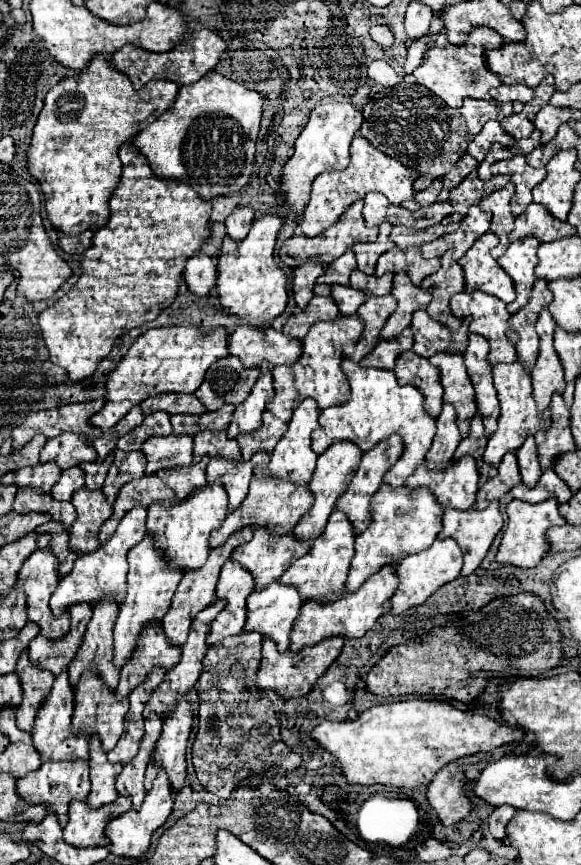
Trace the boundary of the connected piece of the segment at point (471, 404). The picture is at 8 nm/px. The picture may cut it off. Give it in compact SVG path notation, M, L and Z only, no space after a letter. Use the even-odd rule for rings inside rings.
M437 353L429 359L433 367L439 369L441 385L443 385L443 401L449 401L457 409L457 425L459 433L465 439L469 433L469 425L473 415L477 415L475 399L473 399L473 385L469 381L467 369L463 365L461 355L451 353Z

